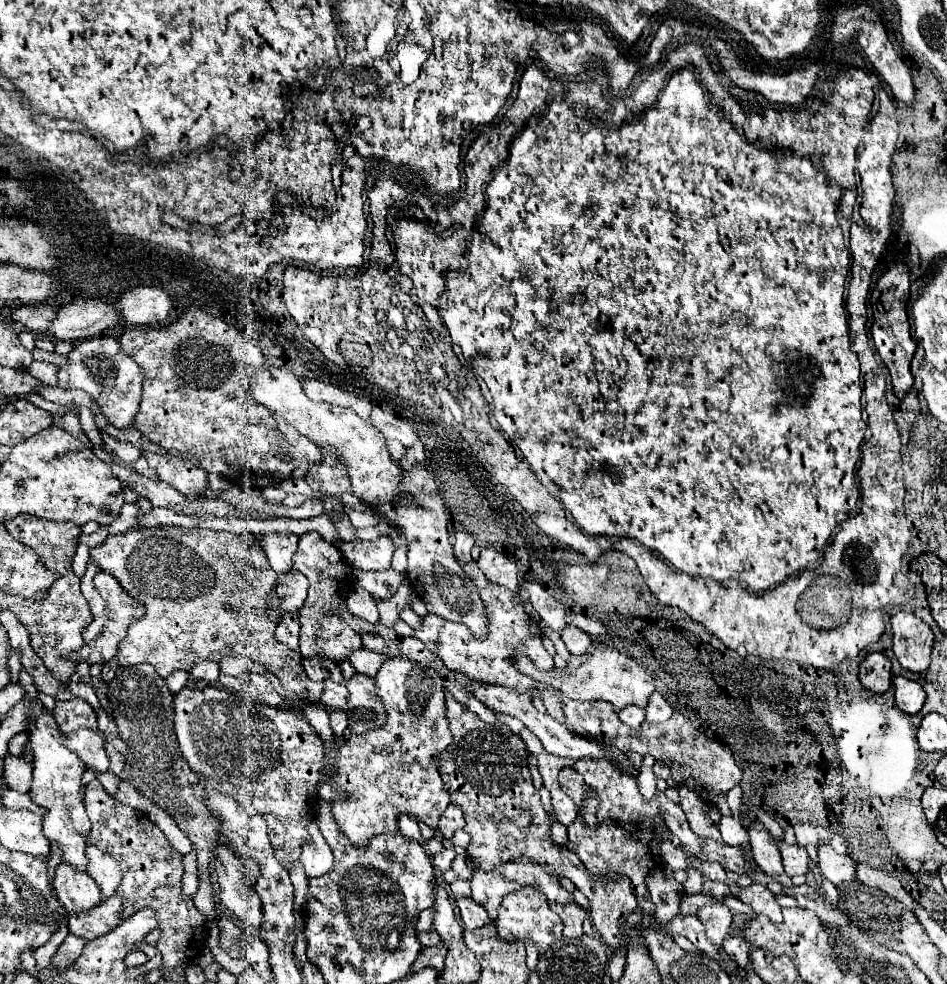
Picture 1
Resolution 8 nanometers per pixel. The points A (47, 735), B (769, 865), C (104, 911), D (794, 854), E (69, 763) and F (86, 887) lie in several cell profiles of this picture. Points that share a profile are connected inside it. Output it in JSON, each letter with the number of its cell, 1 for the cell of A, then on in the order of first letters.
{"A":1,"B":2,"C":3,"D":4,"E":1,"F":5}

